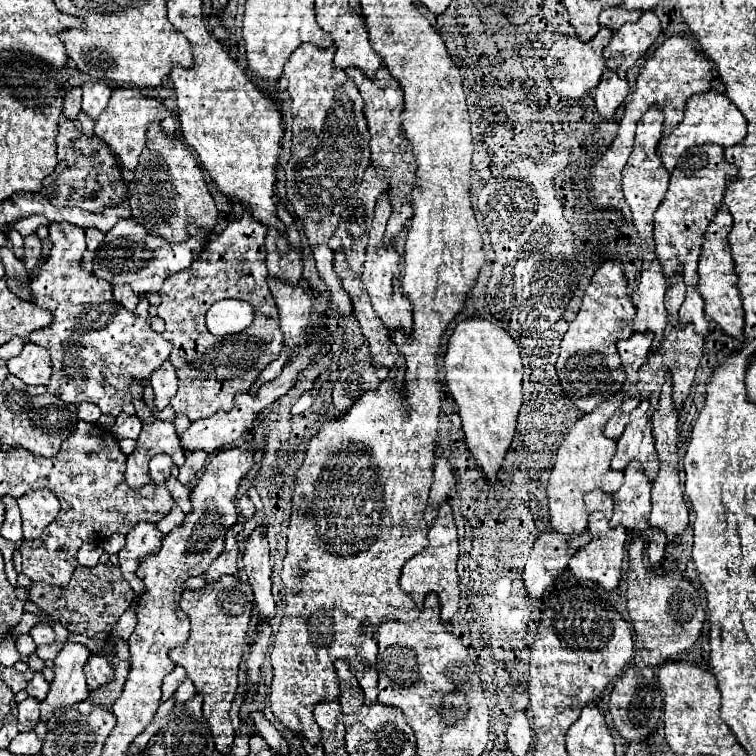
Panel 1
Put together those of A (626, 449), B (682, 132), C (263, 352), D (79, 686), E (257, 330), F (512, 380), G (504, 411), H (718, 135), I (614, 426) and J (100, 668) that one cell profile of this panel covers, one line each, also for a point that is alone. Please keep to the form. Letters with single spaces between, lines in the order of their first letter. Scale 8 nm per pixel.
A
B H
C E
D
F G
I
J

